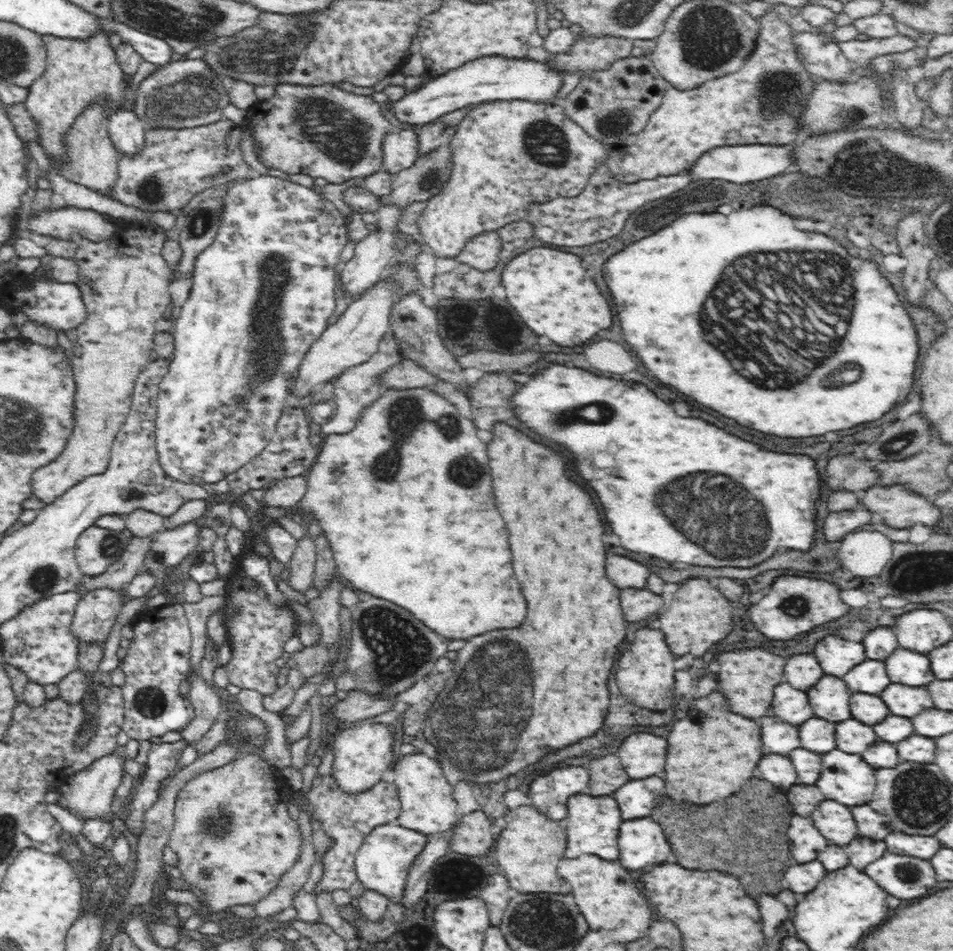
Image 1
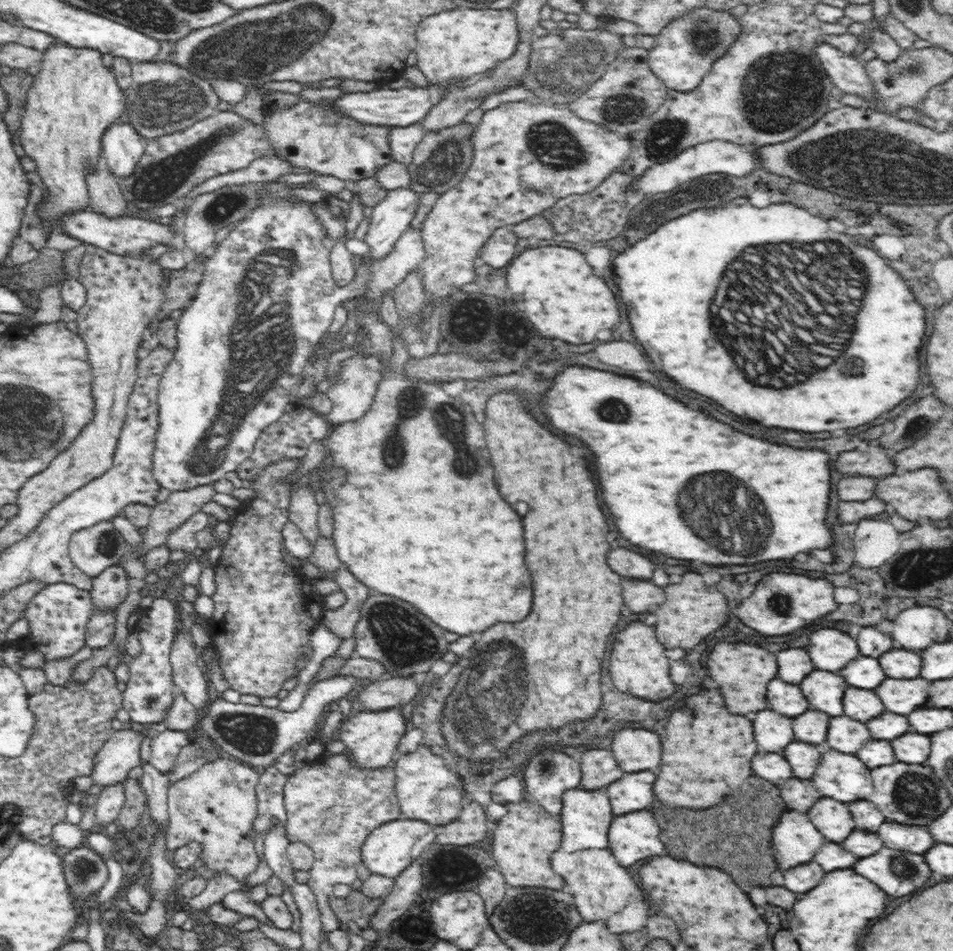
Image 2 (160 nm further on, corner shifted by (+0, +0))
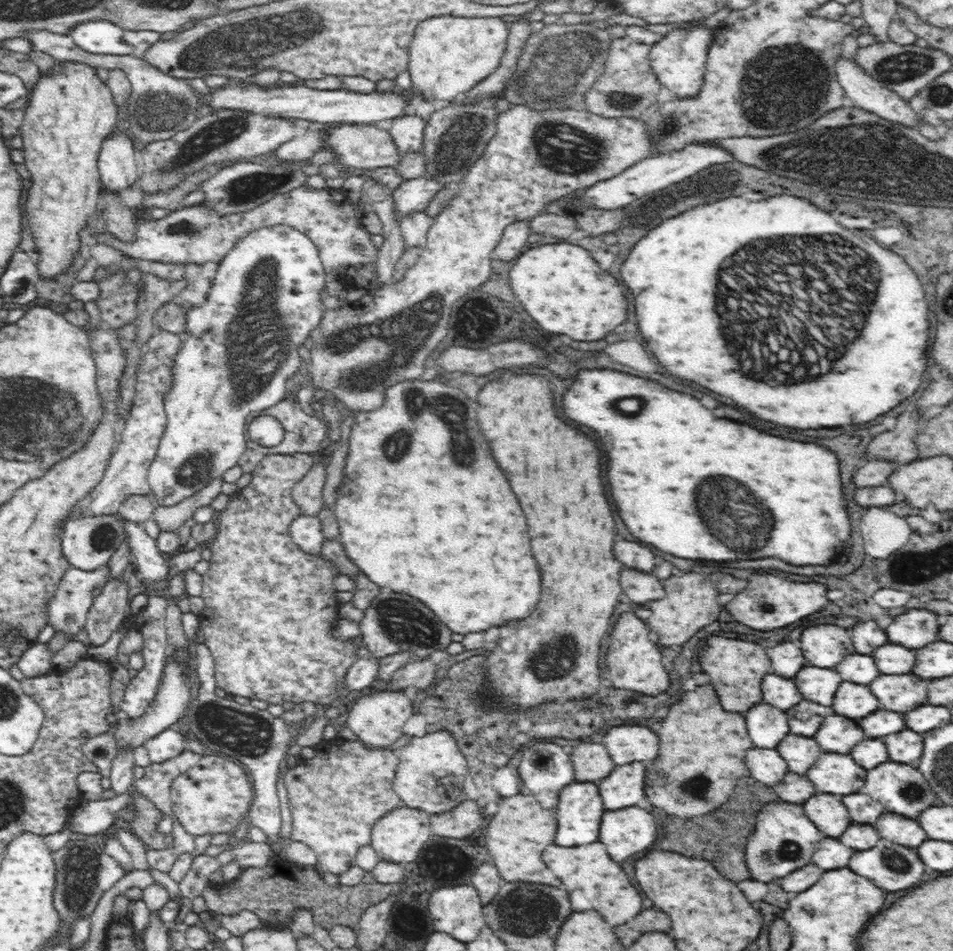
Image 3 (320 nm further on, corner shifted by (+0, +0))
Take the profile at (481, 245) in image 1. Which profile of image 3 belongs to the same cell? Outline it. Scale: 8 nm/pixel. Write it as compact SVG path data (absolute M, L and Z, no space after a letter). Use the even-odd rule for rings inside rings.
M529 220L516 221L509 224L503 232L500 242L496 245L492 254L494 258L504 261L516 260L526 248L528 236L533 232Z

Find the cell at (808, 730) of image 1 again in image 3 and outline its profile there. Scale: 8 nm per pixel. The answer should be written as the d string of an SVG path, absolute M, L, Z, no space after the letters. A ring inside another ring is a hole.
M803 698L785 713L791 733L810 738L815 736L816 730L823 725L824 719L833 715L834 711L829 706Z

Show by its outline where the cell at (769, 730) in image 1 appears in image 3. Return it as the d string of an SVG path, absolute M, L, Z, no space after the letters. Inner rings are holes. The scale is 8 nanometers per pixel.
M756 704L746 712L746 726L754 746L776 749L779 742L791 732L785 711L771 704Z

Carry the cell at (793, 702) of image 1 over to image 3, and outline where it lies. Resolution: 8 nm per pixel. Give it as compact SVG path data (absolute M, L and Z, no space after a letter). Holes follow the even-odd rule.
M768 674L764 678L763 702L768 702L772 706L782 711L791 709L803 699L802 693L798 690L796 683L789 678L784 678L779 674Z

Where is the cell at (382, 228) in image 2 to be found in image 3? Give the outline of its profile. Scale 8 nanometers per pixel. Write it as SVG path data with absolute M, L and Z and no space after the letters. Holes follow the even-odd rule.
M423 175L405 180L398 188L393 189L397 216L404 216L414 210L425 210L435 194L446 186L450 185Z

